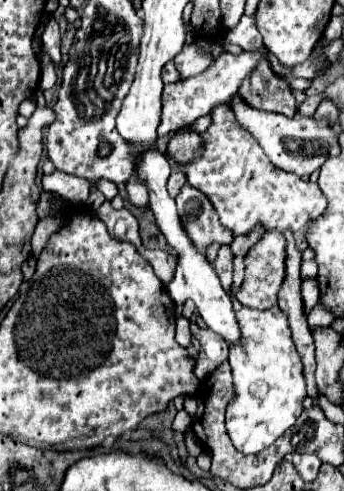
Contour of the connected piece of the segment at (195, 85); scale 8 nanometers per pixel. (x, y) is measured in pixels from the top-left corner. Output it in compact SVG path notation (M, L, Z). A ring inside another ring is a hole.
M267 47L257 49L257 51L245 51L241 55L231 55L225 53L217 61L211 63L201 75L183 79L175 83L175 109L183 109L183 125L197 121L201 115L207 115L215 105L221 105L233 97L233 93L239 89L245 77L249 77L259 61L267 61Z

